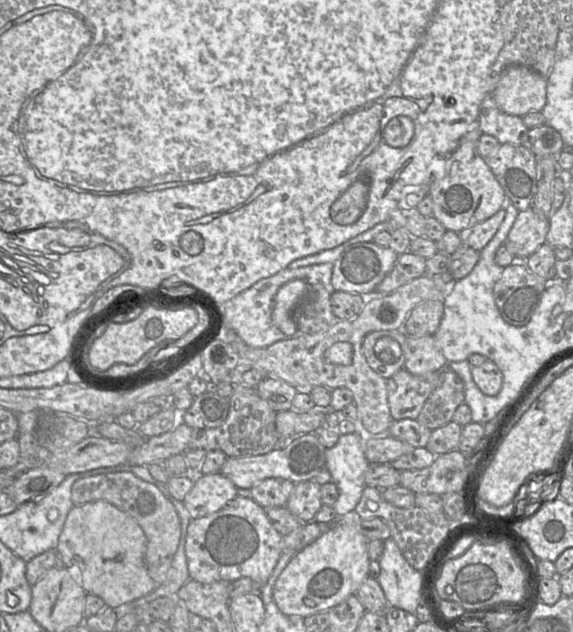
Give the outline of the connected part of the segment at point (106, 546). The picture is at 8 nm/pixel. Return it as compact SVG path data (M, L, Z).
M96 500L70 509L56 551L67 568L80 568L87 594L102 598L115 609L149 594L158 585L145 567L146 547L146 535L134 518L108 501Z

